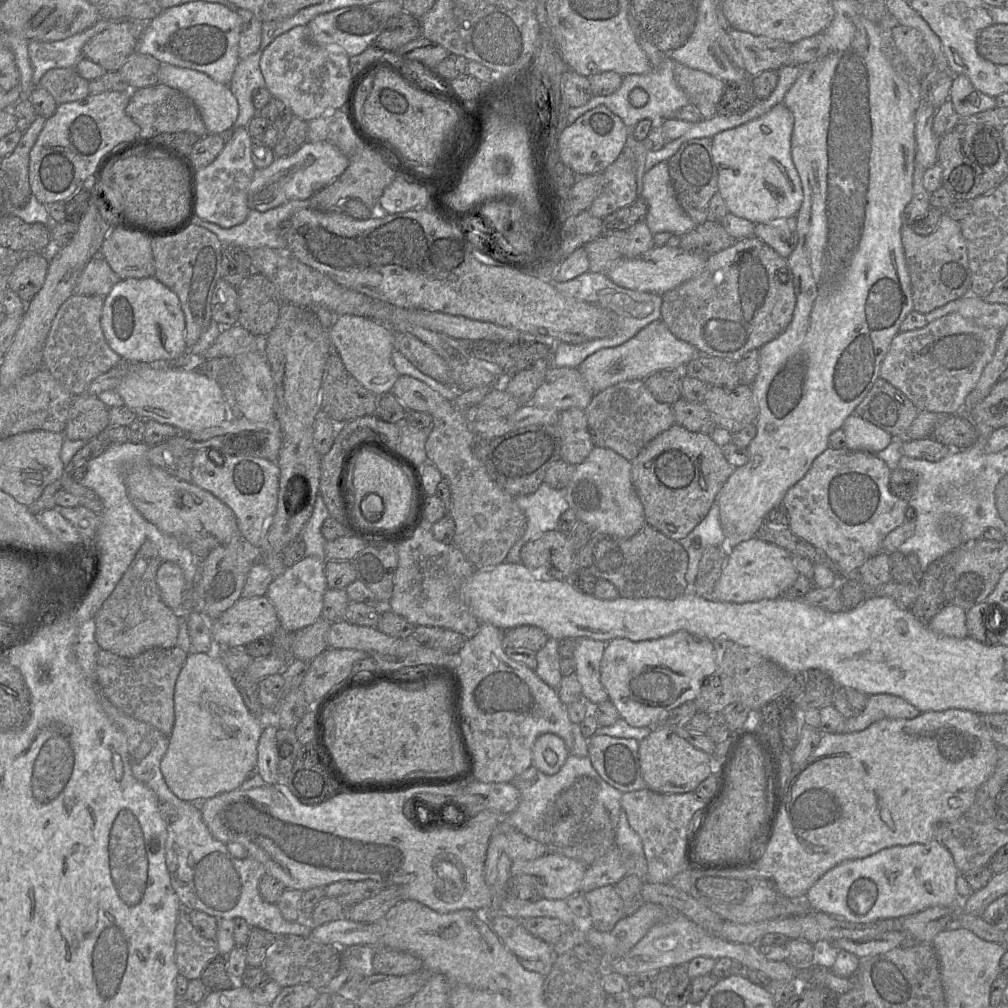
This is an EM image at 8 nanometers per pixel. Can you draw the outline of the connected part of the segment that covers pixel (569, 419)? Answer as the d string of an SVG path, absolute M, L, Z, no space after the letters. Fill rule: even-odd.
M570 408L560 412L557 425L562 439L561 459L571 466L582 463L595 446L585 410Z

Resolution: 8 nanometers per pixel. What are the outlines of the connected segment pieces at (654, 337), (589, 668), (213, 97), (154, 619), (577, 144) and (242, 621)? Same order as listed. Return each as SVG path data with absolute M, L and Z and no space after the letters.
M657 320L641 329L622 345L596 351L582 362L578 370L593 394L596 394L622 381L645 380L657 371L682 371L683 367L699 354L694 346L678 339L661 320Z
M589 638L576 639L573 659L576 675L582 687L582 694L591 706L596 706L609 699L601 683L601 660L606 648L603 641Z
M161 63L158 72L158 83L181 91L198 108L206 129L212 134L221 134L232 128L239 114L239 105L229 85L216 82L207 74L168 63Z
M145 542L104 602L95 617L95 639L99 647L120 657L132 658L149 649L176 646L178 617L161 599L156 574L161 564L159 553L151 542Z
M604 105L597 106L567 125L558 140L562 162L577 176L603 172L620 155L627 139L627 126Z
M267 596L240 598L218 619L213 620L212 639L221 648L244 648L262 638L271 638L281 626L276 609Z

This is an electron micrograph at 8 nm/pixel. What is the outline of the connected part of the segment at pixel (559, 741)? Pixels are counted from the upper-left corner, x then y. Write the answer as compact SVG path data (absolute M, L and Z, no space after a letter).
M552 733L540 735L532 748L532 766L547 774L557 774L570 755L562 738Z

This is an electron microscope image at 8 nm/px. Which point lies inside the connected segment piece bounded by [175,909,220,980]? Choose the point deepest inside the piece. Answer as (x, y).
(193, 952)

